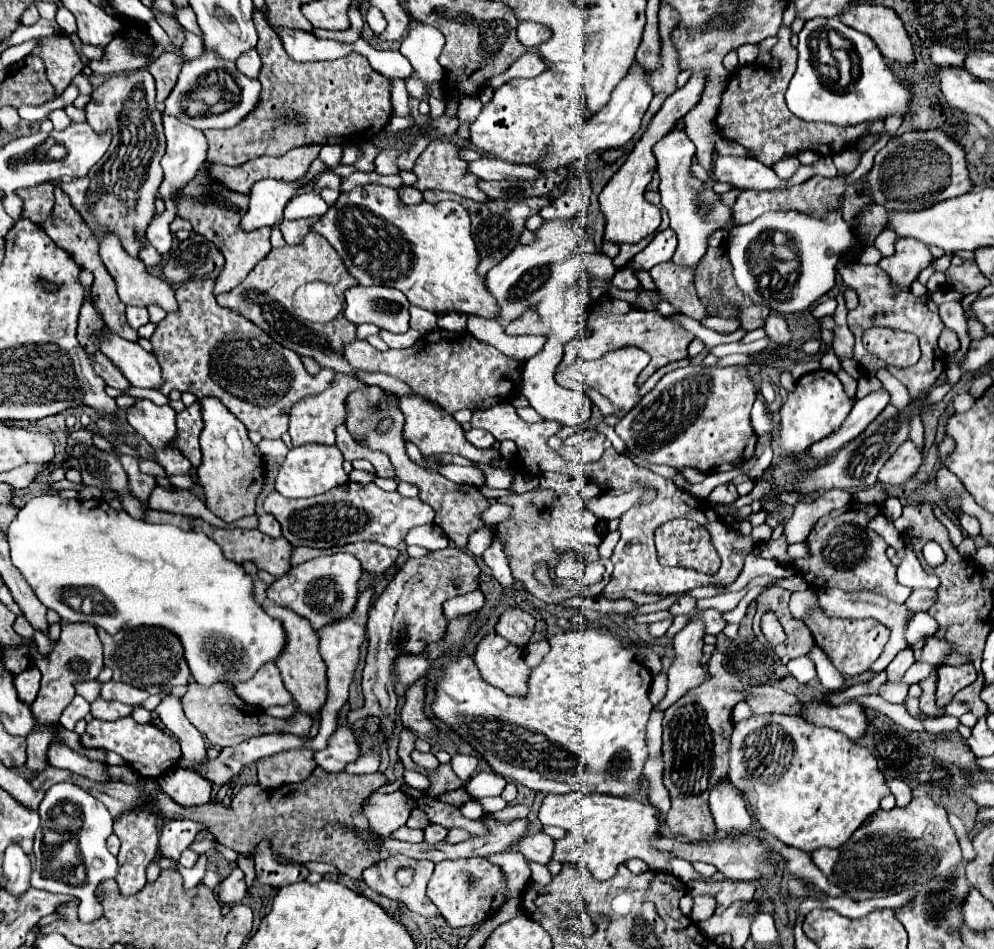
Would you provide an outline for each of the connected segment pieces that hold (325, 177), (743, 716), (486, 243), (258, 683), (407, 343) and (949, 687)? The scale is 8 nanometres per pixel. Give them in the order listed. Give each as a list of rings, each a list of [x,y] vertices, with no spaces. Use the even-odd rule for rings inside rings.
[[[327,171],[327,173],[323,173],[321,179],[313,185],[313,191],[315,191],[315,193],[319,193],[321,189],[335,189],[335,191],[339,191],[339,187],[341,187],[341,177],[337,177],[335,173]]]
[[[739,702],[732,710],[731,721],[733,724],[737,724],[742,720],[746,720],[753,715],[752,710],[748,706],[747,702]]]
[[[425,191],[423,201],[427,203],[439,203],[443,199],[453,199],[459,201],[471,215],[473,223],[473,239],[477,245],[477,251],[481,255],[481,265],[479,265],[479,275],[487,275],[487,271],[497,265],[509,251],[513,251],[519,243],[519,235],[525,231],[525,221],[539,213],[543,207],[547,207],[551,201],[547,197],[527,197],[527,199],[517,199],[517,201],[487,201],[487,203],[475,203],[465,197],[457,197],[455,193],[445,193],[445,191]]]
[[[275,663],[263,665],[251,681],[245,683],[233,683],[237,695],[249,703],[249,705],[259,705],[259,707],[271,707],[271,705],[287,705],[291,703],[291,695],[285,689],[279,669]]]
[[[411,328],[403,334],[394,334],[386,330],[381,330],[379,335],[390,349],[404,349],[411,347],[422,336],[418,331]]]
[[[971,663],[960,666],[939,665],[937,667],[937,705],[945,707],[951,699],[977,679],[977,673]]]

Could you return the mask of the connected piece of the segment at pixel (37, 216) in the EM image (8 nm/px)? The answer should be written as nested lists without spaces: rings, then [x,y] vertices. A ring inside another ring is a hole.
[[[41,183],[29,189],[17,191],[17,195],[25,201],[25,211],[23,217],[31,221],[43,221],[53,211],[53,185],[51,183]]]

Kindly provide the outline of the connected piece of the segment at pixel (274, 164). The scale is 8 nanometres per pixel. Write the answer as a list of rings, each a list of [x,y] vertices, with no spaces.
[[[321,145],[297,147],[283,157],[259,157],[239,167],[223,167],[213,165],[211,175],[225,187],[249,193],[249,189],[261,179],[277,179],[277,181],[299,181],[309,171],[311,163],[319,157]]]

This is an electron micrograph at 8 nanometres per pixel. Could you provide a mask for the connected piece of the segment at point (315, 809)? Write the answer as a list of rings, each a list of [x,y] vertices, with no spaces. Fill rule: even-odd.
[[[47,767],[45,771],[41,771],[39,775],[35,775],[31,779],[31,785],[35,789],[49,789],[51,785],[55,783],[61,783],[61,781],[71,781],[83,789],[87,789],[95,799],[101,799],[103,804],[107,807],[114,819],[119,818],[133,809],[147,809],[151,811],[153,815],[157,815],[157,833],[161,835],[161,829],[163,829],[163,821],[165,819],[193,819],[193,821],[205,821],[209,825],[209,833],[215,835],[215,839],[237,851],[237,853],[243,853],[243,855],[253,855],[255,853],[255,847],[263,841],[263,839],[269,839],[271,843],[271,853],[275,857],[283,857],[291,863],[309,863],[309,861],[323,861],[323,863],[331,863],[335,865],[339,871],[343,871],[347,877],[351,879],[359,879],[363,869],[367,869],[369,865],[377,865],[379,861],[385,861],[387,857],[393,857],[393,855],[407,855],[411,859],[429,859],[433,863],[439,863],[443,859],[463,859],[463,857],[487,857],[491,853],[501,853],[501,851],[507,851],[513,843],[517,843],[523,835],[525,835],[525,829],[529,825],[527,819],[517,819],[517,821],[511,821],[511,823],[495,823],[491,817],[483,817],[483,823],[489,827],[489,835],[487,837],[473,837],[469,841],[463,841],[463,843],[447,843],[447,841],[439,841],[439,843],[405,843],[405,841],[397,841],[393,837],[377,837],[377,833],[373,833],[373,829],[369,829],[369,821],[367,817],[363,815],[363,803],[383,785],[389,783],[389,779],[383,775],[383,773],[373,773],[373,775],[347,775],[345,771],[339,771],[339,773],[327,773],[325,769],[317,767],[313,771],[313,775],[307,779],[307,781],[301,781],[301,783],[293,783],[293,785],[285,785],[285,787],[279,787],[279,789],[269,789],[269,791],[261,791],[259,785],[247,785],[243,787],[235,797],[233,797],[233,803],[231,807],[225,807],[221,803],[213,805],[213,803],[205,803],[205,805],[195,805],[195,807],[183,807],[183,805],[177,805],[171,797],[167,797],[163,791],[157,791],[155,795],[147,795],[143,791],[143,783],[137,781],[135,785],[129,785],[129,783],[109,781],[105,785],[101,783],[93,783],[85,777],[79,777],[75,773],[69,773],[65,769],[55,769],[55,767]]]

